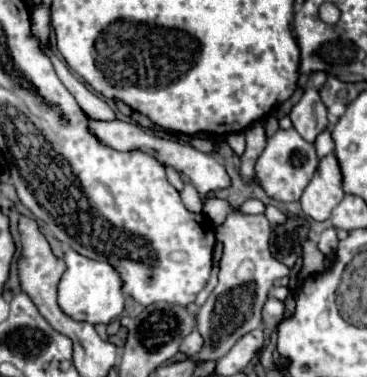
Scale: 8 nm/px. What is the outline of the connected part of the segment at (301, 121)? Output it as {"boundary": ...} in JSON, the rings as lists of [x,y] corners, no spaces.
{"boundary":[[[305,89],[301,101],[291,111],[291,119],[301,137],[309,143],[313,143],[315,137],[327,127],[327,109],[315,89]]]}

